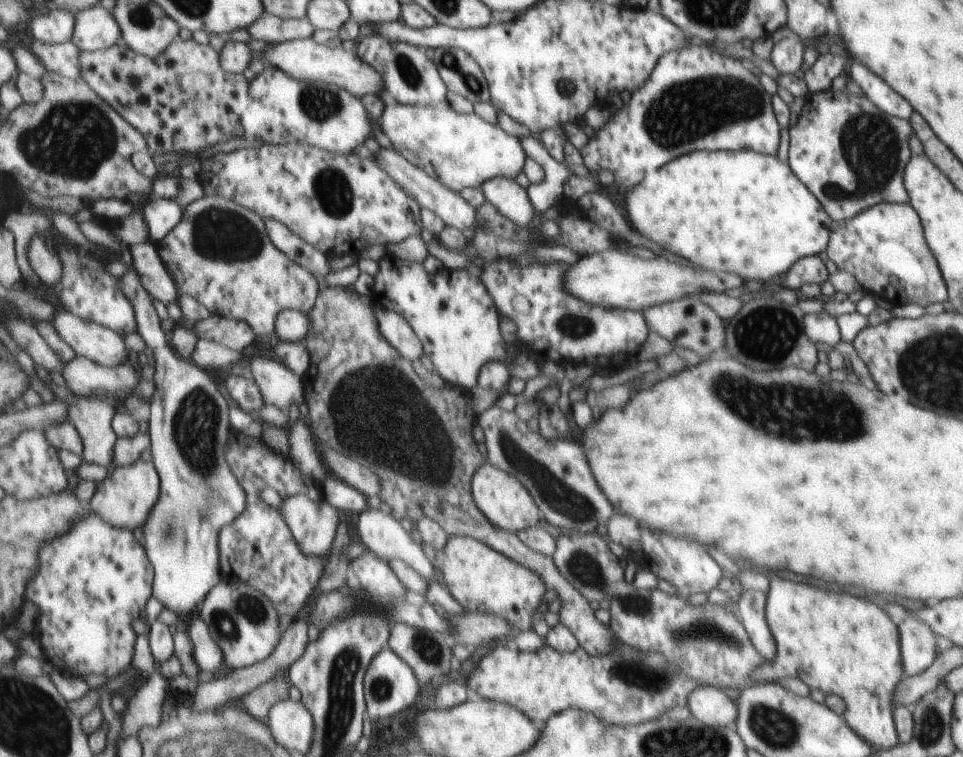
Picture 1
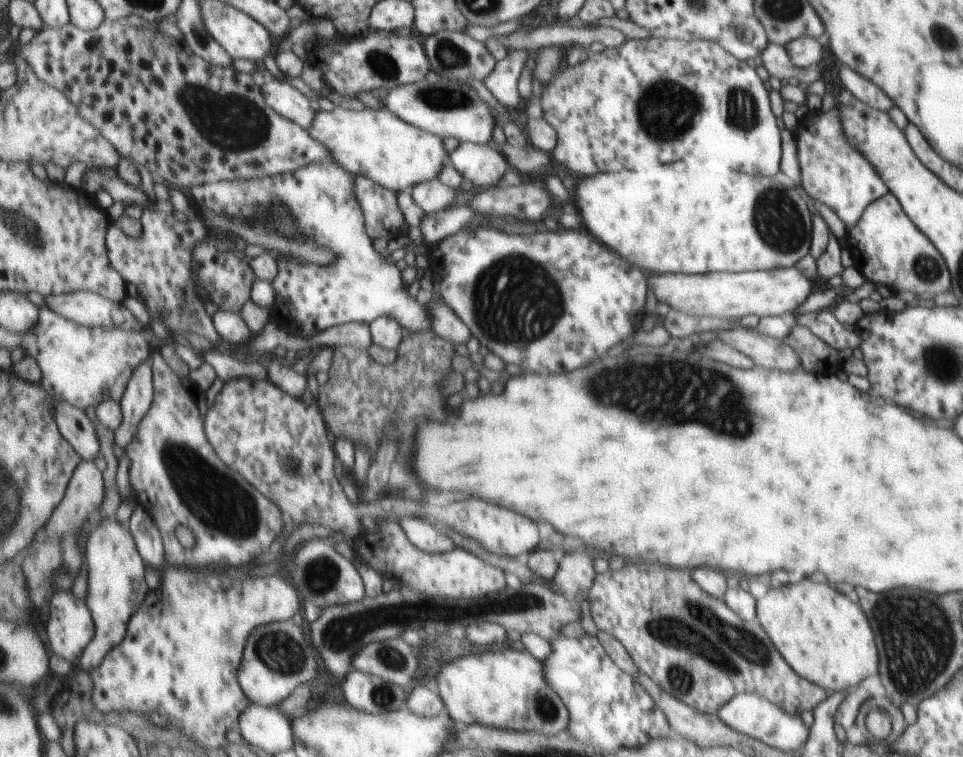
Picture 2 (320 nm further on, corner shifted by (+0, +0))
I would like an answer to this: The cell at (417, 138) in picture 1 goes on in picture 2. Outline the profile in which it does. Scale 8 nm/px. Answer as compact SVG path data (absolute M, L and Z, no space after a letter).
M335 105L331 110L321 109L307 132L330 150L339 166L396 192L411 191L417 183L437 179L448 157L443 138L409 124L385 107L350 110Z

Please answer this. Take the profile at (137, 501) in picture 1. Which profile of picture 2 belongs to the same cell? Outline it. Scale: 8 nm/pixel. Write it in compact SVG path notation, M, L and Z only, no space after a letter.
M103 521L101 528L97 526L97 532L89 536L87 566L89 566L87 606L91 610L97 634L80 656L79 664L85 672L89 673L98 669L111 650L123 642L123 638L127 636L129 620L141 608L149 588L145 582L147 570L143 558L137 552L131 532L115 521Z

